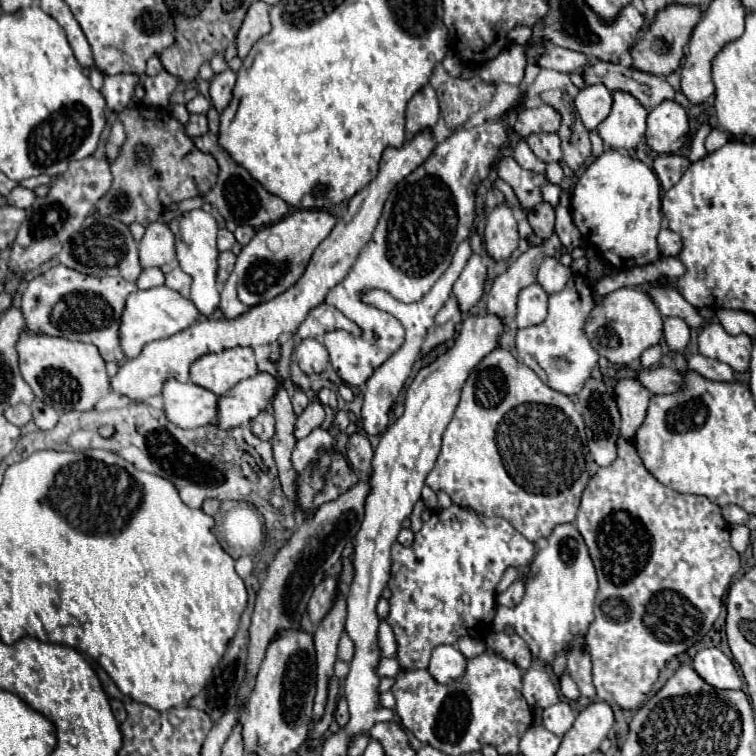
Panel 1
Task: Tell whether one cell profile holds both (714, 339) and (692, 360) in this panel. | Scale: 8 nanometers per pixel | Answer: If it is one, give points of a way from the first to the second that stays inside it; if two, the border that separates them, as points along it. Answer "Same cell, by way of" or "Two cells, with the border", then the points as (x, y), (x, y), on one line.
Two cells, with the border (699, 353), (709, 357), (709, 359), (716, 359), (721, 361), (721, 363), (726, 363), (733, 369), (735, 374)

